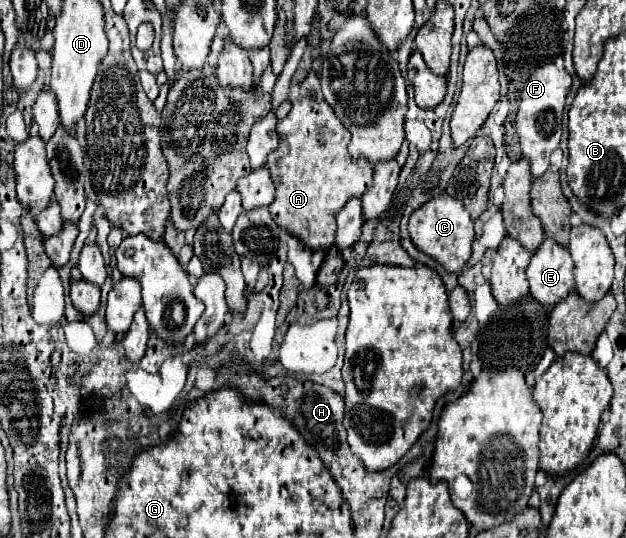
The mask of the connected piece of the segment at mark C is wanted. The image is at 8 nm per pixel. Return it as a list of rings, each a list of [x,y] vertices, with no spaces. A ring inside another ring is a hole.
[[[440,194],[432,200],[428,200],[422,208],[414,210],[408,222],[408,232],[412,244],[424,252],[426,256],[434,258],[438,264],[446,268],[446,272],[460,272],[464,270],[470,254],[472,254],[472,242],[474,242],[474,222],[468,216],[466,208],[460,204],[460,200]]]

